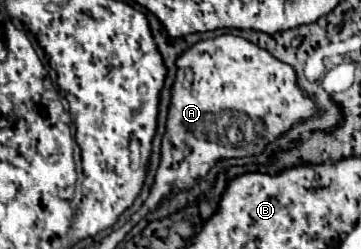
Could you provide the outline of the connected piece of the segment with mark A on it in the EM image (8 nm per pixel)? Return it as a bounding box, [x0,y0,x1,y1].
[143,33,321,211]

